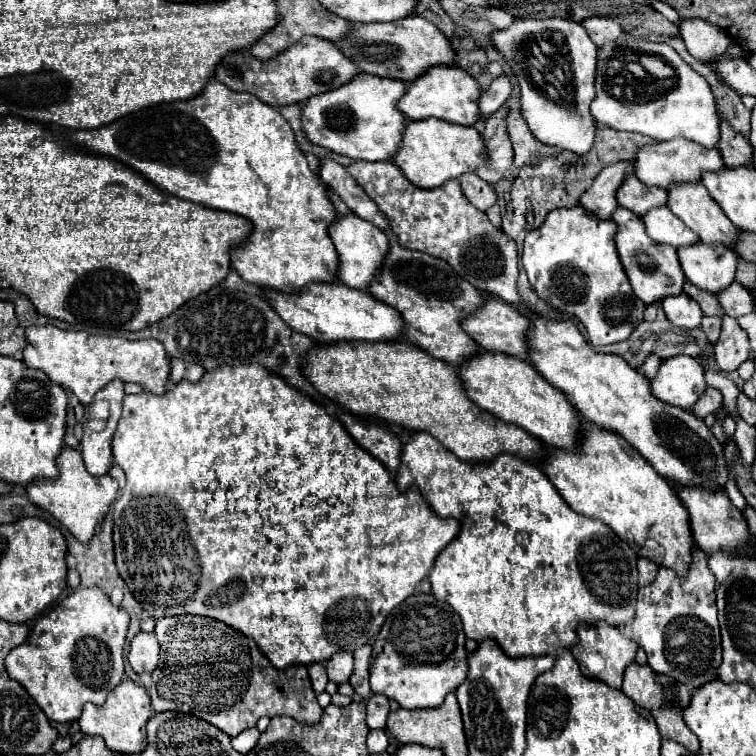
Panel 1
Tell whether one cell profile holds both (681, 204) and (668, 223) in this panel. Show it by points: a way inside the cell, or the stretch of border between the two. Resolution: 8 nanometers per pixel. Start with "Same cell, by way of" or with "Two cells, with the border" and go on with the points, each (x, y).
Two cells, with the border (667, 206), (689, 229), (692, 229), (699, 236), (700, 240)

